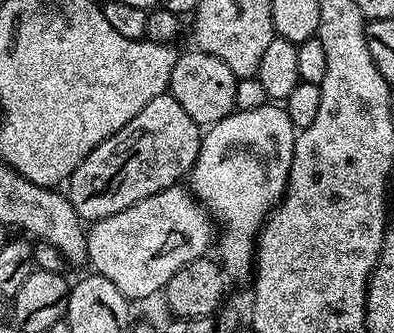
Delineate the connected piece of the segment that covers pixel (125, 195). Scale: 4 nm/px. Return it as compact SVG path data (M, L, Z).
M169 92L158 95L158 99L150 99L150 103L146 103L146 107L142 107L142 111L138 111L138 115L134 115L134 119L126 123L126 127L122 127L122 131L110 135L110 139L94 147L94 151L90 151L90 155L86 155L82 163L78 163L66 182L68 202L74 207L74 211L78 211L81 219L91 223L114 215L158 191L169 189L191 174L198 159L201 136L201 126L196 125L190 115L186 115L178 99L174 99Z

